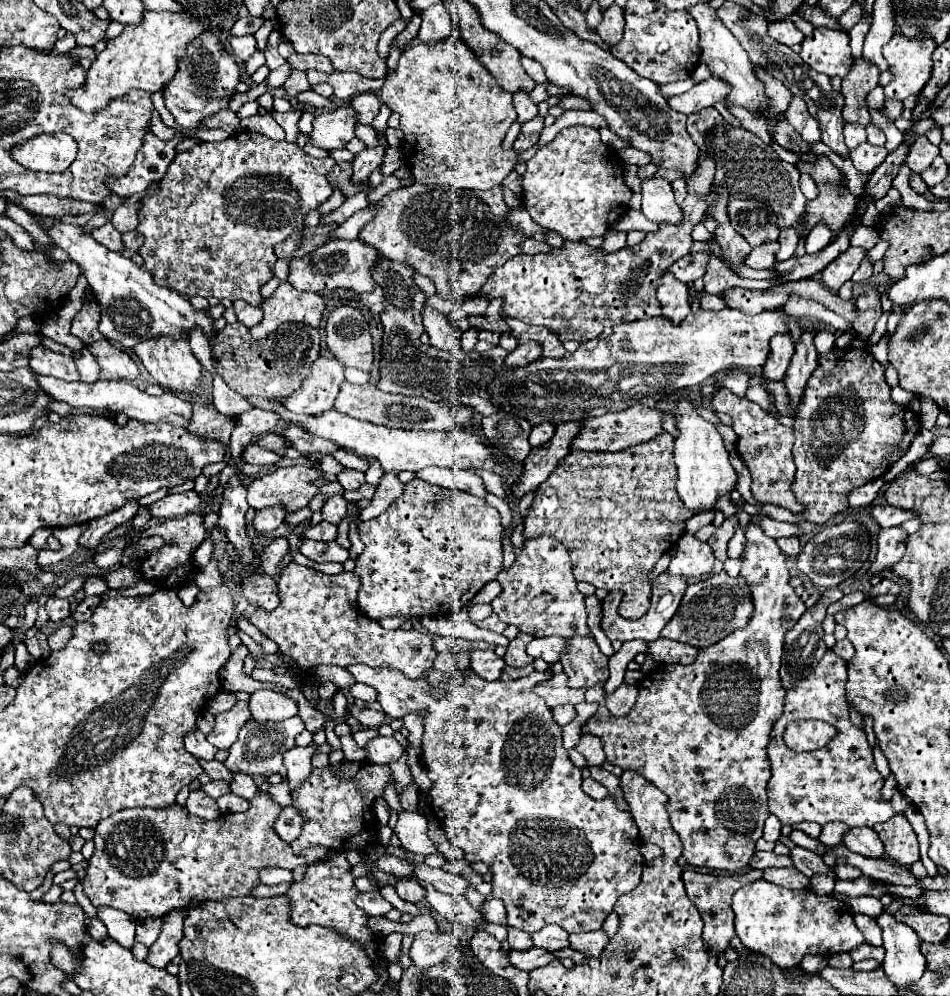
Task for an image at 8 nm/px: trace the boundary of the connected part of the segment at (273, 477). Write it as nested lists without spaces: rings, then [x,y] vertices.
[[[303,465],[281,467],[249,483],[247,503],[255,509],[263,509],[269,505],[285,505],[287,513],[291,513],[309,505],[311,497],[319,493],[315,481],[321,479],[335,481],[335,475],[321,473],[317,469],[309,469]]]

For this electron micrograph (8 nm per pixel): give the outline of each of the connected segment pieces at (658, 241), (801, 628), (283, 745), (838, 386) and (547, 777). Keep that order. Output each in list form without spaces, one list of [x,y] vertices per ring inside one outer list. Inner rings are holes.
[[[701,151],[701,169],[697,169],[697,177],[693,177],[693,181],[687,181],[689,195],[681,203],[685,209],[685,221],[681,225],[661,223],[659,229],[655,233],[647,233],[639,245],[623,247],[613,253],[605,253],[585,241],[565,241],[563,247],[551,249],[549,253],[519,253],[501,267],[493,269],[481,289],[481,297],[501,297],[501,309],[507,317],[521,319],[529,325],[543,325],[555,331],[561,343],[569,339],[581,339],[583,343],[599,337],[609,325],[637,321],[643,317],[659,317],[661,305],[655,297],[655,289],[659,285],[661,271],[689,253],[693,245],[691,231],[701,221],[701,213],[705,213],[705,205],[697,201],[697,193],[705,193],[705,189],[709,189],[713,173],[715,163],[711,151]]]
[[[829,589],[825,591],[825,595],[813,605],[809,607],[803,617],[797,621],[797,625],[785,635],[785,653],[783,653],[783,661],[781,661],[781,683],[785,689],[793,689],[801,679],[805,679],[821,661],[821,657],[827,651],[827,645],[823,643],[823,629],[821,629],[821,621],[825,619],[825,609],[829,603],[839,601],[843,597],[843,593],[839,589]]]
[[[299,715],[289,717],[287,721],[277,721],[273,725],[257,725],[255,721],[247,721],[245,727],[241,729],[239,739],[229,747],[229,757],[225,759],[225,767],[233,773],[245,773],[251,777],[257,775],[273,775],[273,773],[281,773],[285,775],[285,767],[283,767],[283,753],[295,747],[295,737],[305,731],[305,723]]]
[[[831,349],[827,355],[819,357],[819,365],[813,377],[807,381],[805,397],[801,409],[795,417],[795,445],[793,457],[797,473],[791,485],[797,501],[805,507],[801,517],[805,521],[823,525],[847,507],[849,491],[865,485],[871,479],[881,477],[891,463],[895,463],[903,451],[911,445],[921,425],[915,413],[891,401],[889,385],[885,381],[885,367],[875,361],[875,357],[863,349]]]
[[[351,665],[347,669],[357,681],[371,685],[377,689],[377,701],[381,703],[383,711],[393,717],[393,719],[403,719],[409,713],[419,713],[419,711],[427,711],[427,715],[423,717],[423,761],[427,767],[427,777],[433,781],[431,785],[431,799],[433,799],[433,815],[445,825],[445,833],[447,839],[461,847],[465,851],[465,859],[479,859],[483,863],[489,865],[489,871],[493,873],[493,897],[501,899],[505,903],[507,909],[507,925],[513,929],[521,929],[525,933],[535,933],[539,931],[543,925],[549,923],[557,923],[563,929],[567,929],[567,933],[579,933],[579,931],[595,931],[601,929],[605,917],[613,911],[615,901],[623,895],[629,893],[631,889],[635,889],[639,885],[639,877],[641,871],[645,867],[645,859],[639,853],[641,849],[641,839],[639,839],[639,829],[637,823],[633,821],[633,815],[629,811],[617,809],[617,801],[613,795],[607,795],[605,799],[591,799],[583,789],[581,789],[581,769],[575,767],[567,755],[567,751],[563,749],[561,743],[561,727],[553,721],[551,717],[551,709],[545,705],[545,701],[541,701],[541,697],[537,697],[533,693],[533,685],[537,681],[543,681],[545,677],[551,677],[551,671],[545,673],[531,673],[527,677],[521,677],[517,681],[485,681],[481,679],[471,667],[467,669],[455,669],[451,673],[447,671],[437,671],[437,669],[429,669],[427,677],[419,677],[419,679],[409,679],[405,677],[399,669],[393,667],[369,667],[369,665]],[[455,683],[457,687],[453,691],[445,691],[445,695],[441,695],[441,685],[449,685]]]

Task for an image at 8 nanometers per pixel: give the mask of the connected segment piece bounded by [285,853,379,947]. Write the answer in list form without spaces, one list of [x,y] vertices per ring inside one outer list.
[[[329,853],[329,859],[325,861],[315,861],[307,865],[303,881],[295,881],[285,897],[289,901],[289,917],[293,925],[307,927],[307,925],[323,925],[339,935],[361,943],[363,947],[375,945],[379,947],[379,937],[369,929],[367,921],[369,915],[355,905],[355,899],[359,897],[359,889],[355,887],[355,877],[351,873],[351,865],[345,857],[345,853]]]

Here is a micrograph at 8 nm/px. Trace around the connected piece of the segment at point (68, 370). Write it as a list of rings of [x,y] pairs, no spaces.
[[[37,345],[31,349],[29,367],[39,375],[53,375],[63,381],[79,381],[79,373],[73,357],[55,353],[45,345]]]

